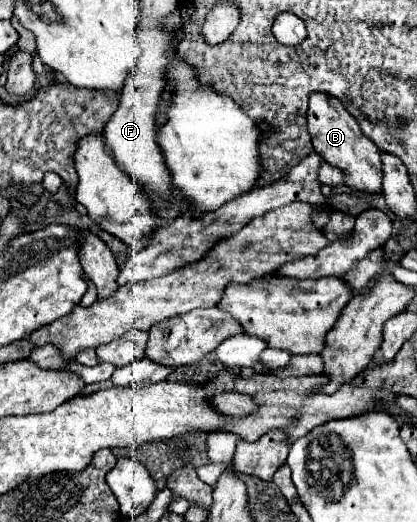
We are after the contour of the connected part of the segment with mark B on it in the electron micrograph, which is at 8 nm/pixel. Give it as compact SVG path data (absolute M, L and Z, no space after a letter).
M314 91L310 93L310 107L308 107L308 133L314 143L314 151L318 151L330 165L342 167L350 179L346 179L348 187L368 193L382 191L382 165L380 165L380 151L362 131L358 121L348 113L342 101L334 99L328 93Z

